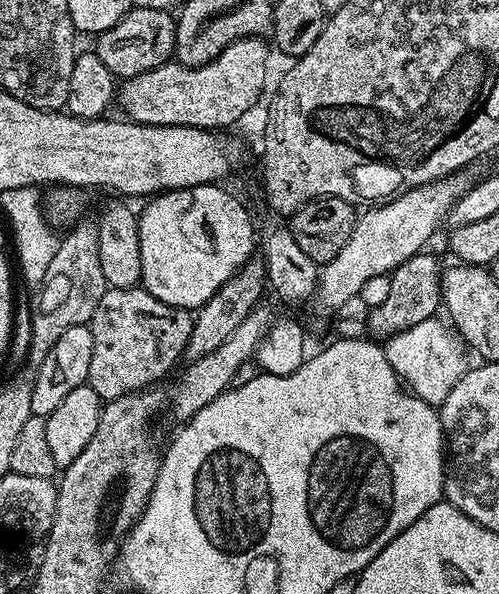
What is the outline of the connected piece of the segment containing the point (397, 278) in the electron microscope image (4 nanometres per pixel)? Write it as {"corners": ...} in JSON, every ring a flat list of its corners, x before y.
{"corners":[[422,250,417,255,407,258,407,262,403,262,391,273,391,291,389,297,380,306,370,308,367,312,367,315,369,315,369,328,367,324,367,332,370,337,385,342,388,341,390,336,397,336,403,330,409,330,411,326,419,326,419,322,427,322,438,315,437,308,439,312,439,309,442,307,441,274,443,264,440,264,435,257,428,256,427,253,428,251]]}

